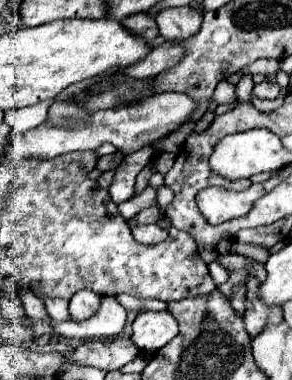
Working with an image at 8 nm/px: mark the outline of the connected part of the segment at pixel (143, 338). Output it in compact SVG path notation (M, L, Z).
M144 310L132 322L132 330L132 340L142 352L156 352L178 334L178 322L168 310Z

